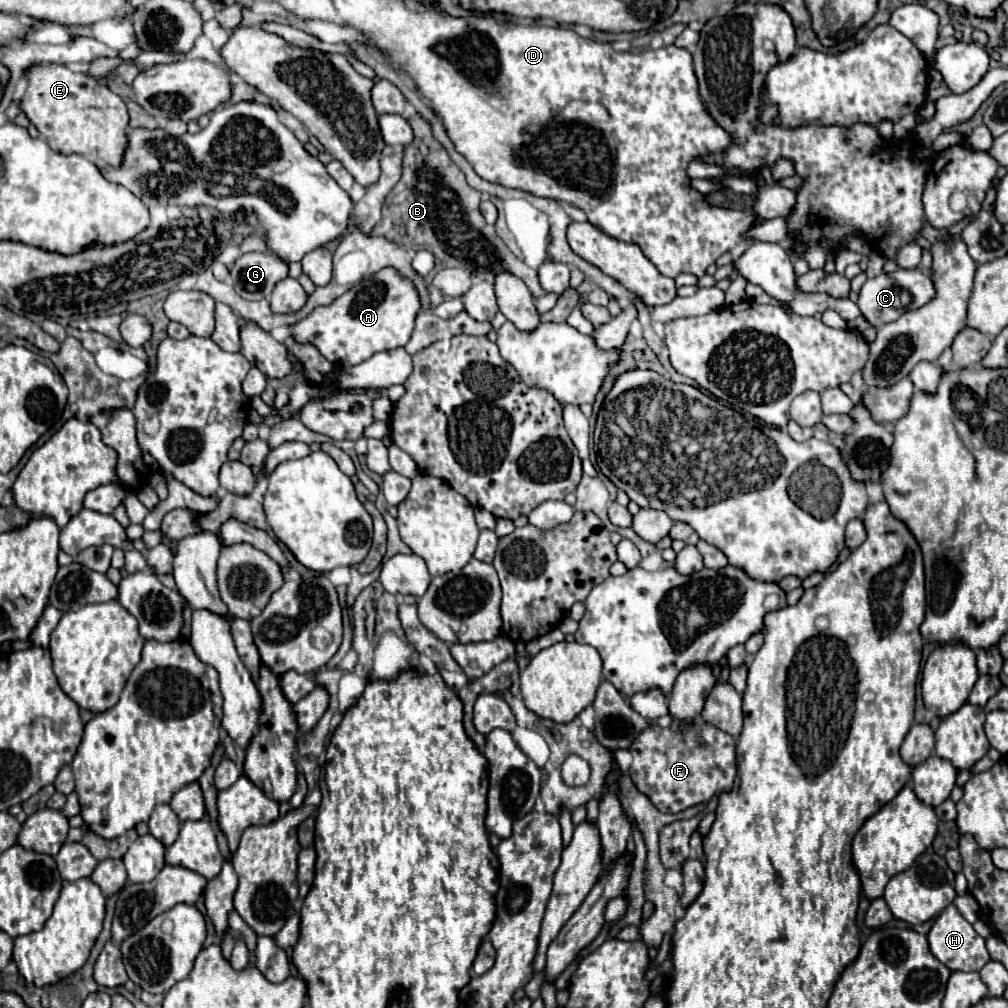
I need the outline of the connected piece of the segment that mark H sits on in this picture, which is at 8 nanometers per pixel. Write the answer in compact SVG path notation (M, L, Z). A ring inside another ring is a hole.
M950 904L932 924L930 932L928 932L928 942L930 942L930 950L932 954L950 970L962 970L962 972L980 972L982 966L986 962L990 962L988 950L986 950L986 942L980 934L976 934L976 930L972 928L972 924L968 920L964 920L964 916L958 912L958 908L954 904Z

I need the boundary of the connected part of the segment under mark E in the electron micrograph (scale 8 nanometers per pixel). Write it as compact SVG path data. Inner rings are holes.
M34 64L26 68L26 80L28 90L20 100L20 108L56 152L100 158L112 166L120 164L126 148L128 112L118 94L88 74L72 72L62 64Z

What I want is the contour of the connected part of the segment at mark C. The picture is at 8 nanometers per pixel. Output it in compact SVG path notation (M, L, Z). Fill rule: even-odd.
M898 270L898 272L890 272L890 274L880 274L876 278L868 278L860 290L858 296L858 306L862 310L862 316L874 326L880 328L888 322L898 320L906 310L918 310L922 308L926 302L934 300L934 282L930 276L926 276L920 270Z

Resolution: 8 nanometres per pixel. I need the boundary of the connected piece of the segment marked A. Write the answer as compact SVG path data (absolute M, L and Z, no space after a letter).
M384 268L358 286L352 286L330 306L320 306L308 318L294 324L292 336L298 344L316 346L318 352L336 366L356 366L378 352L406 346L418 312L420 300L412 282L404 280L394 268Z

